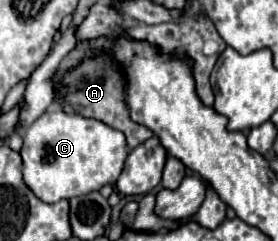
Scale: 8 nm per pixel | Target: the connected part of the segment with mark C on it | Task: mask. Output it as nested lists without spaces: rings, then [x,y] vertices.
[[[50,108],[46,110],[26,132],[24,132],[24,146],[20,150],[22,162],[24,162],[24,182],[26,186],[42,200],[42,202],[58,202],[68,200],[74,196],[82,196],[94,190],[100,190],[102,186],[110,184],[114,186],[118,176],[122,174],[124,160],[128,156],[126,150],[126,138],[120,130],[114,130],[106,126],[104,122],[96,122],[90,118],[80,118],[78,114],[66,114],[64,110]]]

